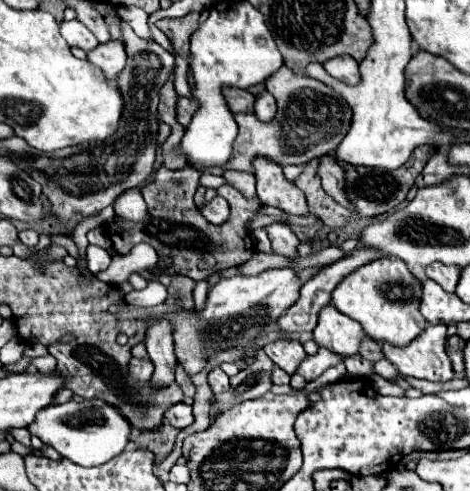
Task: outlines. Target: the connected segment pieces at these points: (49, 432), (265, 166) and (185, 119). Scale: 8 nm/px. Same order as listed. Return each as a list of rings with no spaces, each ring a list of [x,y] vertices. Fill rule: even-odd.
[[[89,399],[89,401],[69,401],[69,403],[53,403],[39,411],[37,419],[31,423],[29,433],[39,437],[45,445],[59,451],[65,459],[75,461],[81,467],[95,467],[107,463],[109,459],[117,457],[129,437],[129,423],[119,415],[119,411],[107,405],[103,399]],[[75,419],[75,421],[71,421]]]
[[[255,159],[257,197],[263,205],[277,207],[287,215],[309,215],[307,199],[295,183],[283,177],[283,169],[267,159]]]
[[[179,95],[179,99],[177,99],[177,119],[183,125],[183,129],[191,123],[191,117],[197,109],[199,109],[199,103],[195,103],[193,95],[189,95],[189,97]]]

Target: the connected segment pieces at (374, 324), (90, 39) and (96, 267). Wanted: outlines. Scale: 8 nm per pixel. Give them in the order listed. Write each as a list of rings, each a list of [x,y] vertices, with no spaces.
[[[391,257],[377,259],[359,267],[333,291],[333,305],[343,315],[361,323],[363,331],[377,343],[391,343],[395,347],[405,347],[427,327],[427,319],[423,319],[419,311],[419,299],[421,281],[407,269],[401,259]]]
[[[77,19],[63,21],[61,23],[61,35],[71,47],[79,47],[83,51],[91,51],[91,49],[97,47],[95,35],[83,23],[79,23]]]
[[[97,245],[87,247],[87,267],[93,275],[105,271],[109,267],[109,263],[111,263],[111,255],[105,249],[101,249]]]

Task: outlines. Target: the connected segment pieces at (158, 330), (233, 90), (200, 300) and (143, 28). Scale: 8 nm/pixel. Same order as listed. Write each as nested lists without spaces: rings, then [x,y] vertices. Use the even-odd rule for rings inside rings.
[[[167,317],[153,321],[153,325],[145,333],[145,343],[149,357],[155,365],[155,373],[151,377],[155,387],[169,385],[175,377],[175,349],[173,349],[173,323]]]
[[[227,87],[227,91],[223,91],[223,97],[227,99],[227,107],[231,107],[233,113],[253,113],[253,95],[245,89],[237,89],[237,87]]]
[[[207,279],[196,282],[196,286],[193,291],[195,310],[201,311],[203,309],[208,289],[209,289],[209,283]]]
[[[120,6],[117,9],[120,18],[132,26],[134,32],[141,38],[153,40],[152,33],[148,26],[149,14],[143,9],[135,6]]]

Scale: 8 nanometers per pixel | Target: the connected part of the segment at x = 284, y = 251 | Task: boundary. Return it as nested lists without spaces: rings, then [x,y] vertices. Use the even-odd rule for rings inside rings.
[[[283,223],[267,225],[267,235],[269,235],[269,239],[271,239],[273,253],[285,255],[285,257],[297,257],[299,239],[297,239],[297,235],[289,229],[289,225],[283,225]]]

